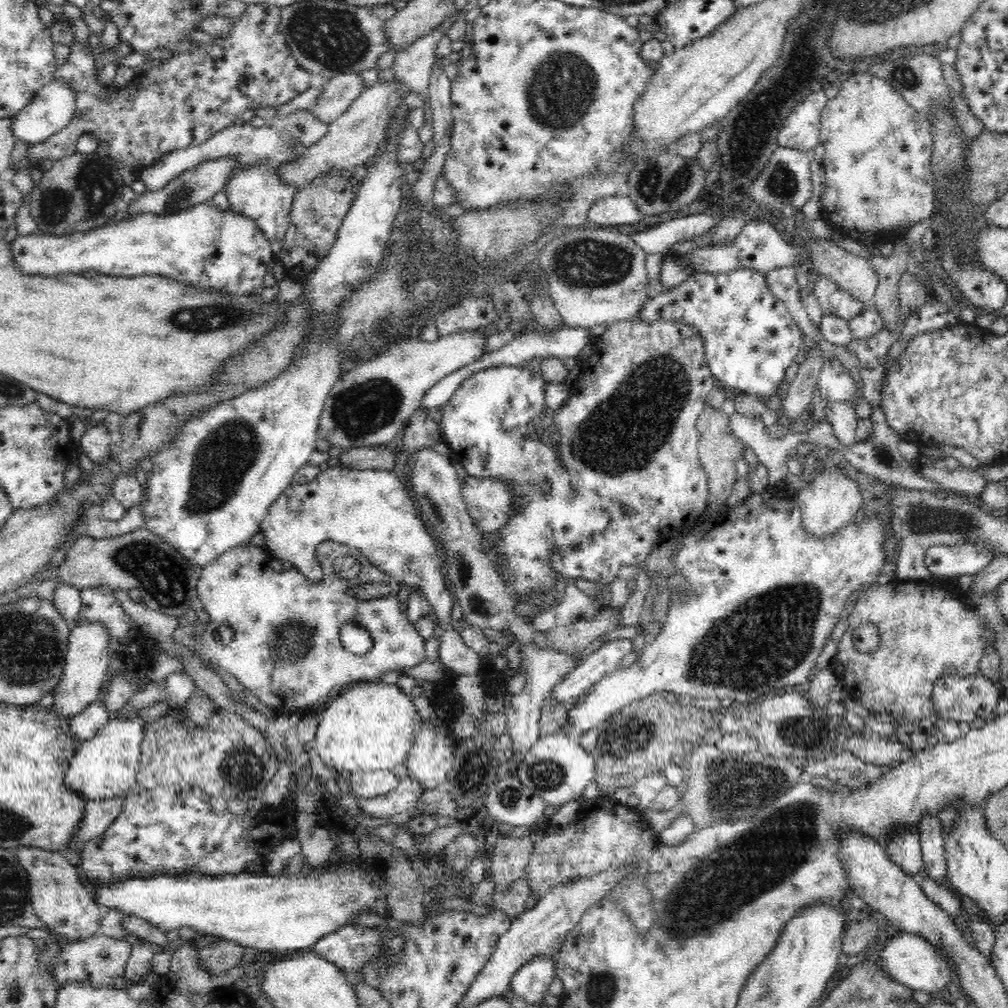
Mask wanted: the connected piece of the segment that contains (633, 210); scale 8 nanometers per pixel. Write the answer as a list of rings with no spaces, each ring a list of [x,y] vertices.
[[[620,194],[597,200],[588,210],[587,220],[611,227],[614,224],[634,224],[640,222],[641,212],[636,205]]]

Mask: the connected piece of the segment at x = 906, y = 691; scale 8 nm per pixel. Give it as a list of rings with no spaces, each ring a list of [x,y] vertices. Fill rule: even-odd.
[[[892,580],[886,584],[873,584],[868,590],[864,591],[858,600],[855,601],[852,610],[849,612],[847,618],[847,627],[845,633],[841,636],[841,639],[837,643],[837,654],[832,658],[830,666],[834,670],[834,674],[837,676],[838,680],[843,685],[844,692],[848,692],[854,700],[858,700],[864,708],[868,711],[873,710],[876,714],[882,714],[886,712],[889,714],[897,726],[905,725],[906,722],[911,722],[911,724],[916,725],[923,718],[929,718],[934,714],[933,702],[931,699],[932,691],[936,681],[943,674],[953,674],[962,677],[969,677],[970,675],[976,674],[980,671],[978,664],[980,664],[980,658],[984,656],[984,648],[987,644],[994,646],[995,638],[993,638],[993,630],[989,627],[989,624],[985,621],[984,611],[981,608],[972,607],[972,611],[967,609],[963,605],[964,600],[969,600],[968,596],[965,596],[964,593],[956,591],[953,588],[952,584],[949,582],[947,585],[946,582],[935,582],[935,581],[914,581],[914,580]],[[862,624],[876,624],[878,626],[878,639],[879,645],[874,652],[862,652],[858,648],[857,634],[854,632],[856,628],[860,628]]]

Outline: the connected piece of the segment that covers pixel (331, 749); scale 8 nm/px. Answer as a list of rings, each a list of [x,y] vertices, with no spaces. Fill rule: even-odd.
[[[360,683],[338,690],[325,703],[320,712],[319,726],[315,737],[315,751],[322,762],[330,768],[335,768],[342,777],[348,780],[355,771],[392,770],[404,765],[410,750],[415,746],[417,737],[423,728],[422,718],[414,706],[410,696],[402,693],[395,684]]]

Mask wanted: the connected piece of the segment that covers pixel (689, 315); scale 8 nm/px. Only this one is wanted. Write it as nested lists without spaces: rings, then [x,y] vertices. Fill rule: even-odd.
[[[740,268],[727,274],[694,273],[683,284],[646,302],[636,318],[648,324],[682,320],[696,327],[704,337],[710,373],[714,379],[720,381],[720,387],[757,395],[769,404],[777,402],[784,391],[786,370],[798,356],[804,341],[802,331],[796,326],[792,315],[786,311],[786,305],[772,294],[766,278],[750,268]]]

